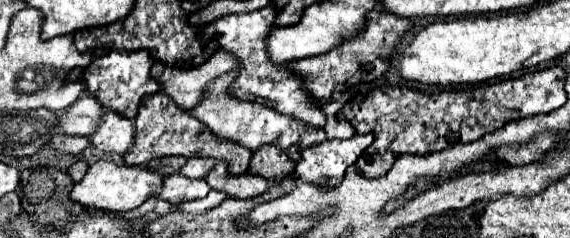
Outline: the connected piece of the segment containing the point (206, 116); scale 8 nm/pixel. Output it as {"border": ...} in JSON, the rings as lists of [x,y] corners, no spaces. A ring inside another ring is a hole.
{"border":[[[233,68],[229,70],[227,74],[223,74],[219,80],[215,80],[215,84],[211,84],[211,88],[207,88],[207,96],[203,102],[199,102],[191,114],[195,118],[199,118],[201,122],[207,124],[207,128],[217,134],[219,138],[227,138],[227,140],[235,140],[251,150],[259,150],[261,146],[273,142],[273,144],[279,144],[283,150],[287,150],[289,146],[293,144],[301,144],[303,148],[305,146],[315,146],[319,142],[325,142],[327,136],[325,136],[325,130],[323,128],[313,128],[313,126],[307,126],[287,114],[281,114],[281,112],[275,112],[273,108],[267,108],[265,104],[257,104],[257,102],[245,102],[245,100],[239,100],[231,94],[231,86],[235,84],[235,78],[239,76],[239,70],[241,68]]]}

